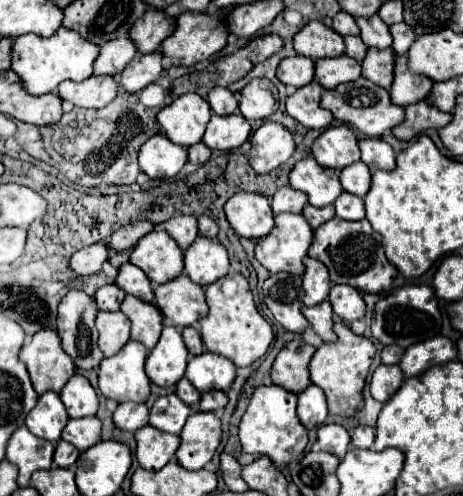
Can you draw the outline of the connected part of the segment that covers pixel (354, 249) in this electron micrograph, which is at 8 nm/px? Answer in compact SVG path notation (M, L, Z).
M332 217L314 231L310 257L322 261L328 267L332 283L344 283L364 293L388 293L398 273L394 265L386 259L382 237L372 229L368 219L344 221L340 217Z

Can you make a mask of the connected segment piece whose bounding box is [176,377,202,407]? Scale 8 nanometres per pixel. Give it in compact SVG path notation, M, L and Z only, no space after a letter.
M186 377L176 385L176 391L178 391L178 397L182 397L182 401L186 401L186 405L190 405L190 407L196 407L200 401L200 395L202 395Z

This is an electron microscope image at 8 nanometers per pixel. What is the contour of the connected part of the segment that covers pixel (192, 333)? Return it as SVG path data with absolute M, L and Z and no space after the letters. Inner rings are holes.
M194 327L182 329L182 339L184 339L184 345L188 347L190 355L200 355L200 353L204 353L202 337L200 337L200 333L198 333Z

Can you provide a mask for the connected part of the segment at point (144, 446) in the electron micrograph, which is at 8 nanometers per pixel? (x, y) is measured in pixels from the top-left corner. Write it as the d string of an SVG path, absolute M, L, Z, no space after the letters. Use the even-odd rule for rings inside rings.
M146 425L136 431L136 443L136 457L140 467L144 467L146 471L158 471L174 457L180 445L180 437L162 433L160 429Z

